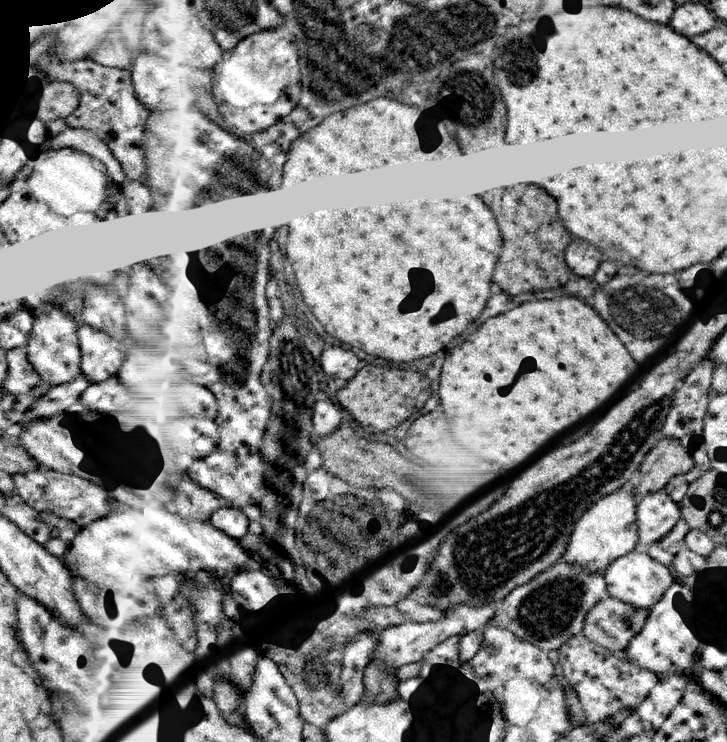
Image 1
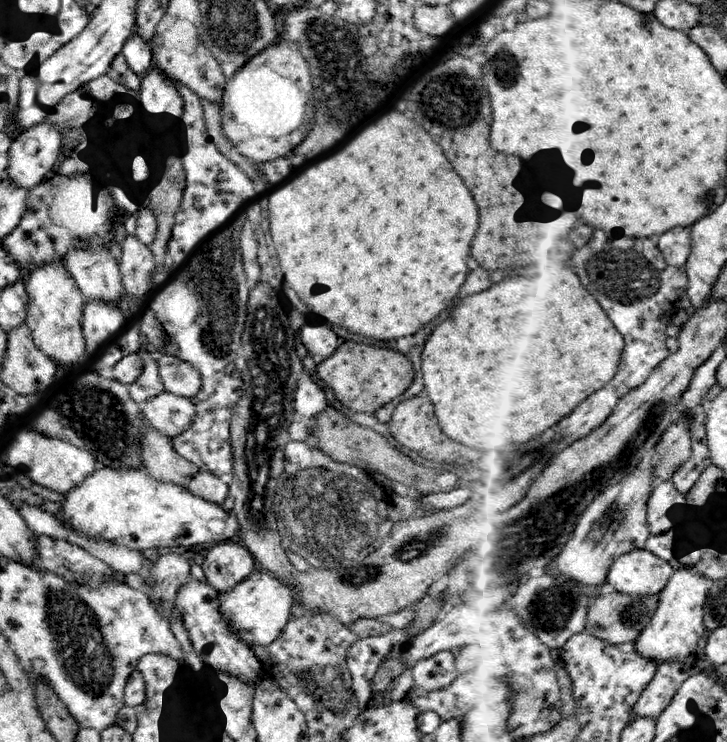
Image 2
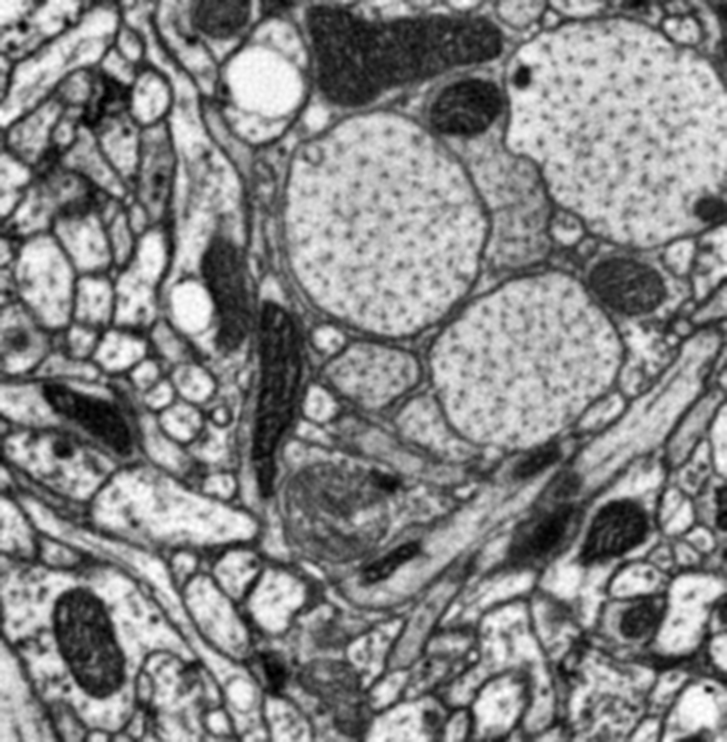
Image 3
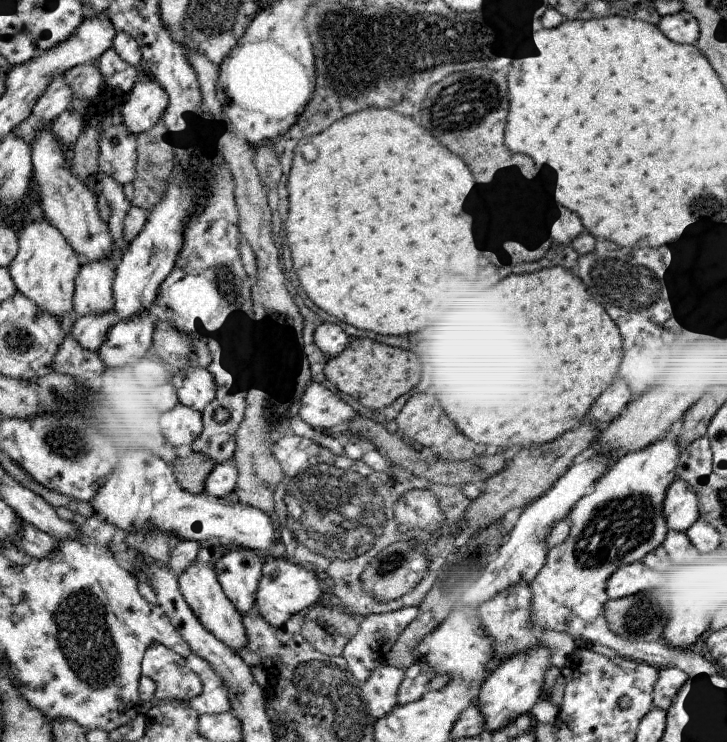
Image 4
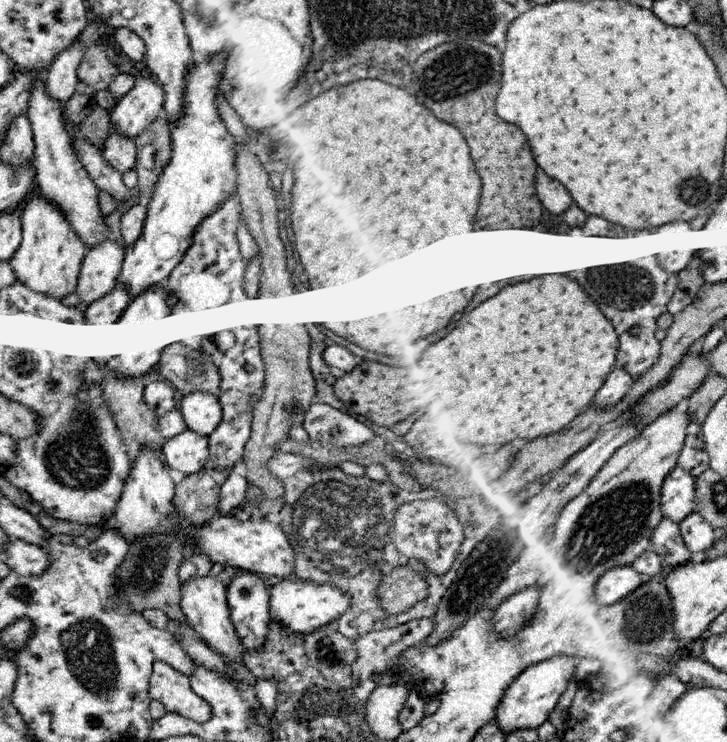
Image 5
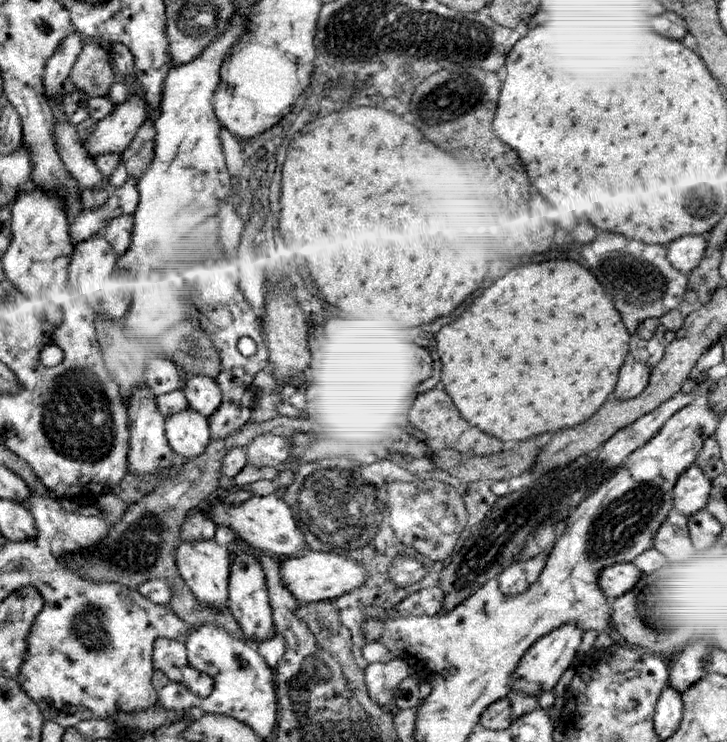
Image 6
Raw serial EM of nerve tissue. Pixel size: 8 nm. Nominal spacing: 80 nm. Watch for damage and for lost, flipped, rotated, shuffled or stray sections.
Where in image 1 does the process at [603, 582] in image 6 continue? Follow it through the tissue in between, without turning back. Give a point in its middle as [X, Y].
[639, 580]

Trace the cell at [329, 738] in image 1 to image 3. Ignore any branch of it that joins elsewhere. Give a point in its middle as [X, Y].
[400, 735]

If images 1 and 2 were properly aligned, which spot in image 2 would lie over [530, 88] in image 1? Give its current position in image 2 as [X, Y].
[514, 96]

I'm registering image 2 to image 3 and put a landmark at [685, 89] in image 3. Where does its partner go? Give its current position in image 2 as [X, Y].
[677, 74]

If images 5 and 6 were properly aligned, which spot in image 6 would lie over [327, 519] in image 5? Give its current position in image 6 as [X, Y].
[328, 500]

